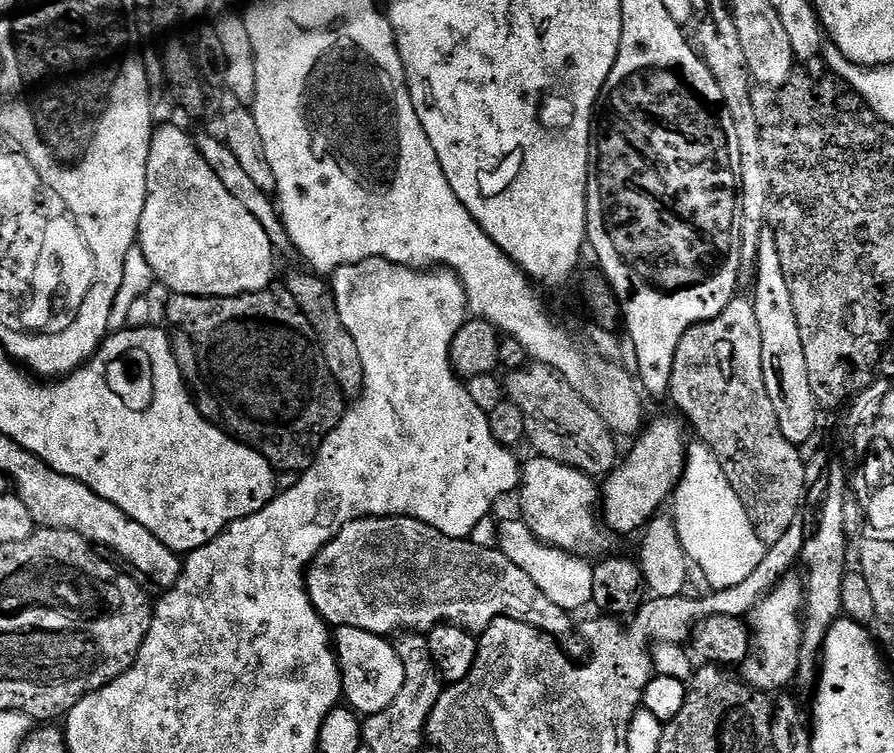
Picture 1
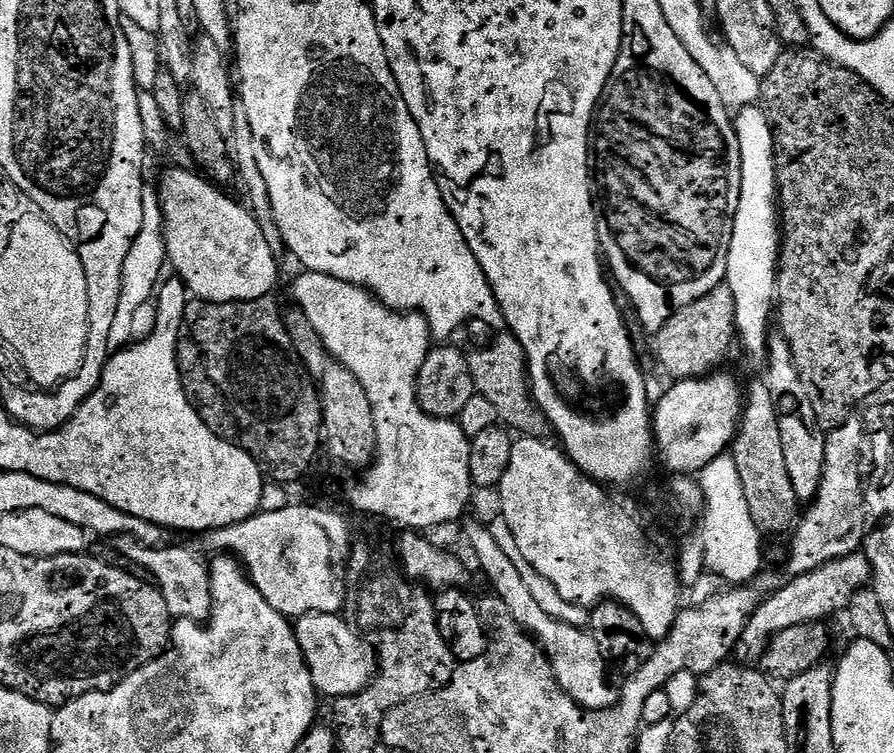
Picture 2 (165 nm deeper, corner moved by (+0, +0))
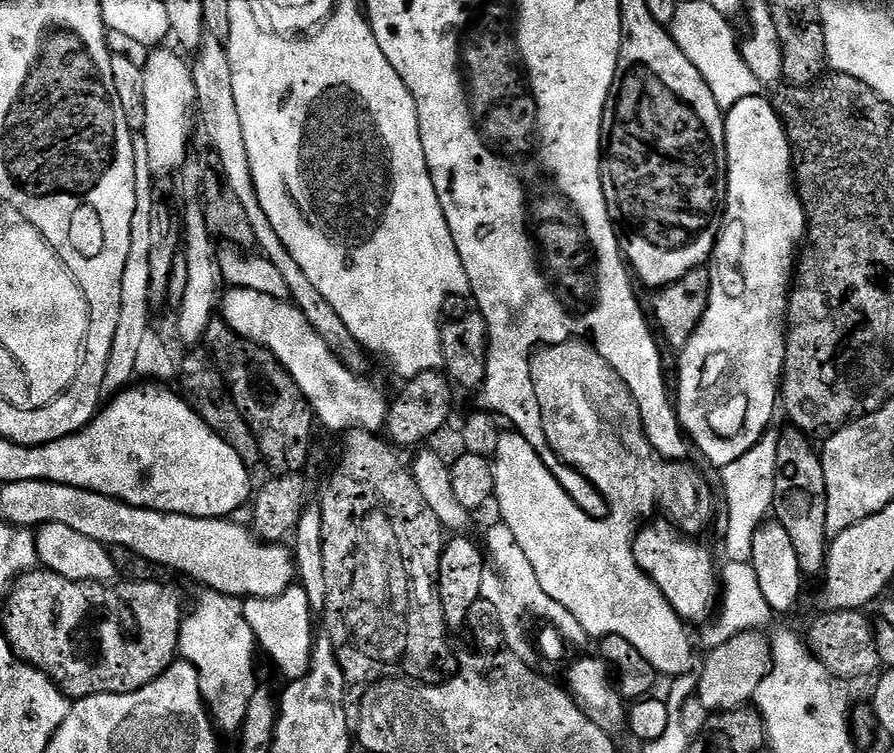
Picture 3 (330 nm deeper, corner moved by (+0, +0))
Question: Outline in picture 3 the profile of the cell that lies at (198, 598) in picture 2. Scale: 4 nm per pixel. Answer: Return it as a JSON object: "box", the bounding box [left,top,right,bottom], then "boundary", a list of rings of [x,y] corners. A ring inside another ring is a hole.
{"box":[178,590,258,733],"boundary":[[[204,590],[201,593],[196,600],[196,605],[192,608],[192,613],[189,616],[187,613],[180,621],[178,652],[187,663],[196,668],[200,698],[207,707],[213,725],[221,733],[239,733],[244,727],[245,718],[248,717],[248,703],[256,697],[258,691],[258,685],[256,685],[256,652],[258,656],[256,635],[254,630],[250,630],[250,622],[244,620],[241,605],[233,597],[223,596],[222,593],[211,590]]]}

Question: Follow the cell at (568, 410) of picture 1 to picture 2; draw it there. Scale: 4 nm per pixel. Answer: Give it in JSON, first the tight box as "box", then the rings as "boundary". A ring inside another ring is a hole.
{"box":[468,330,549,440],"boundary":[[[507,330],[501,331],[494,336],[492,344],[475,349],[468,356],[468,362],[476,387],[475,395],[487,398],[494,410],[498,410],[500,420],[513,433],[521,437],[533,436],[535,440],[545,439],[549,435],[548,419],[532,398],[528,382],[528,359],[516,336]]]}

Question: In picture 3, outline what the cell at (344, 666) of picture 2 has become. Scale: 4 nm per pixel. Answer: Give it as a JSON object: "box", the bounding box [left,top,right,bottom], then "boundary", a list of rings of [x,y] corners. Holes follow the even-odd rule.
{"box":[242,586,314,680],"boundary":[[[293,586],[274,600],[245,599],[242,604],[244,620],[250,622],[250,630],[254,630],[257,645],[288,675],[288,678],[299,680],[308,669],[311,659],[312,619],[314,613],[307,601],[306,590],[301,586]]]}

